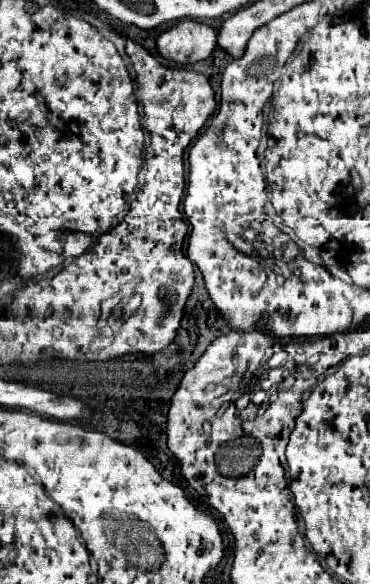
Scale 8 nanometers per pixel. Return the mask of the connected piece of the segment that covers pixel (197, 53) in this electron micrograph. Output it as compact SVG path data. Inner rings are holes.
M187 20L169 28L157 38L157 52L177 64L195 64L215 50L217 32L201 22Z

